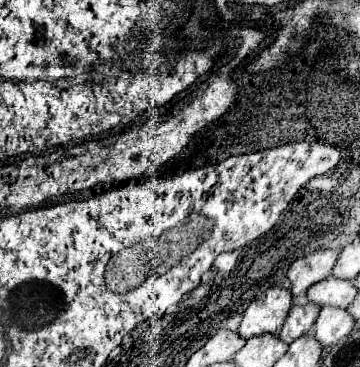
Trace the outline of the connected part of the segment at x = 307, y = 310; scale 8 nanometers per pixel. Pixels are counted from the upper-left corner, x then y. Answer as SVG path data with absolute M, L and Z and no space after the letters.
M312 302L302 304L302 306L292 306L290 314L288 314L288 318L282 326L280 338L286 344L292 344L296 338L300 338L304 334L310 334L318 314L320 314L320 308L318 308L318 304L312 304Z

